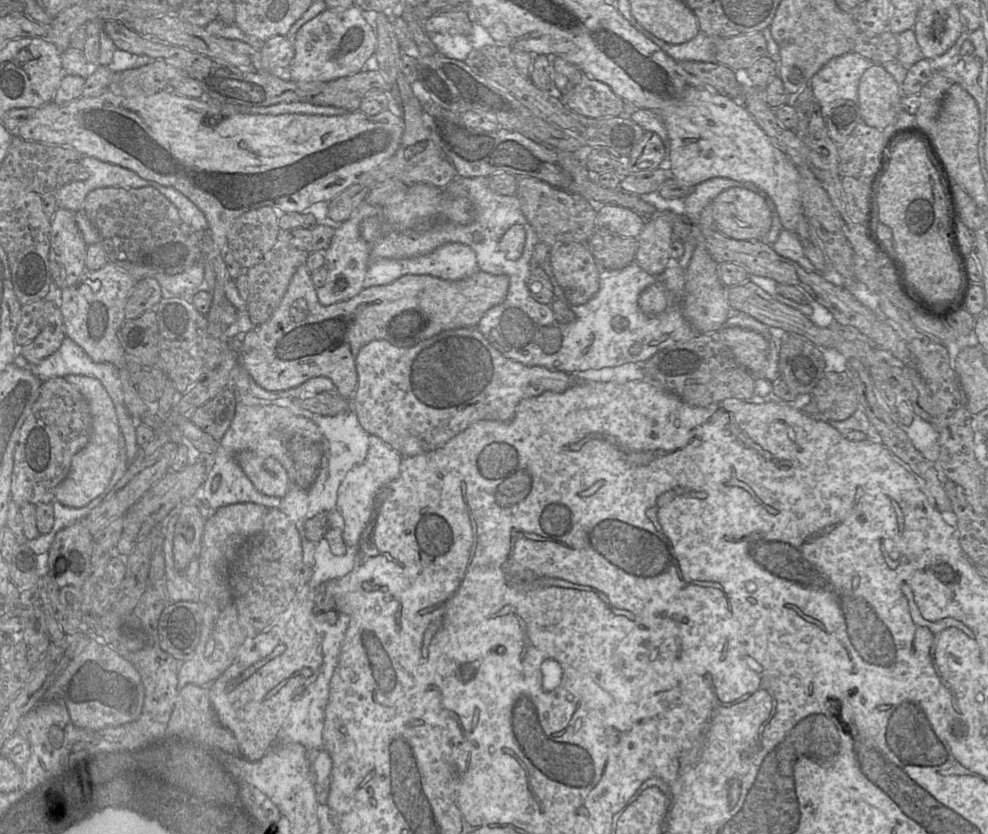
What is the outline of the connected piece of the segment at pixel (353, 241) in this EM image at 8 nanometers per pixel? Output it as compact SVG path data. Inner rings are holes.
M363 201L346 221L338 224L329 248L324 251L324 266L328 271L326 282L316 289L319 302L323 306L351 299L363 289L363 281L370 266L371 245L362 238L360 224L365 218L380 213L380 205L370 205Z

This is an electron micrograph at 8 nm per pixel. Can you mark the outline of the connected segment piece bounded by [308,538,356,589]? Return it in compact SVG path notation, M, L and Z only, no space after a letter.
M322 539L316 545L315 555L314 555L314 566L313 566L313 576L309 581L308 585L315 589L321 584L324 584L331 580L338 580L344 577L346 574L351 572L355 564L356 555L356 545L347 548L347 552L341 556L335 556L331 553L329 543L326 539Z

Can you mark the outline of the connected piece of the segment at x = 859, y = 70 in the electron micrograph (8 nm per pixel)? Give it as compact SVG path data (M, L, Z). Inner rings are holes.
M851 51L828 61L809 81L824 118L824 107L838 99L858 104L858 87L872 60Z

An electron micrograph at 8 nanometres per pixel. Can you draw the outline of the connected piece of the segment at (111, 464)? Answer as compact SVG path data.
M70 374L64 378L87 400L91 412L91 431L87 444L73 456L66 478L55 490L55 498L65 506L81 508L104 491L115 470L120 475L124 474L127 467L126 446L113 401L102 383L85 375Z

